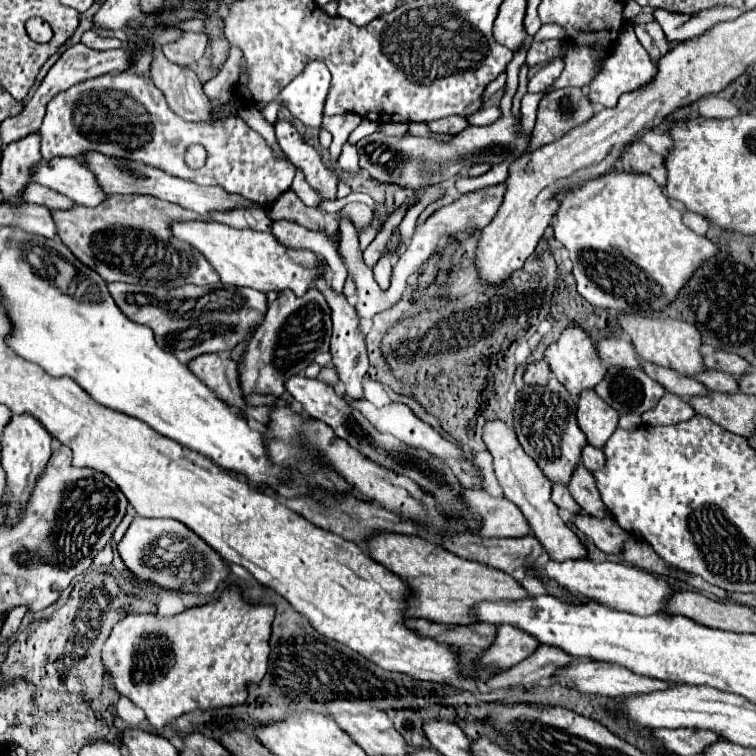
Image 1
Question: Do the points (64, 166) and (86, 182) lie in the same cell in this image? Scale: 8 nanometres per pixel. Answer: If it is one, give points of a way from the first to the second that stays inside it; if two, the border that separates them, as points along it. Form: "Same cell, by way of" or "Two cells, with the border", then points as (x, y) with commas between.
Same cell, by way of (85, 181)

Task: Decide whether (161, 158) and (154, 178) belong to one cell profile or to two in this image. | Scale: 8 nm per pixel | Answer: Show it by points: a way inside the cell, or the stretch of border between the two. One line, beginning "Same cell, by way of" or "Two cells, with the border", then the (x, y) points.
Two cells, with the border (105, 155), (106, 157), (145, 163), (150, 167), (165, 171), (168, 175), (190, 180), (198, 185), (210, 186)

